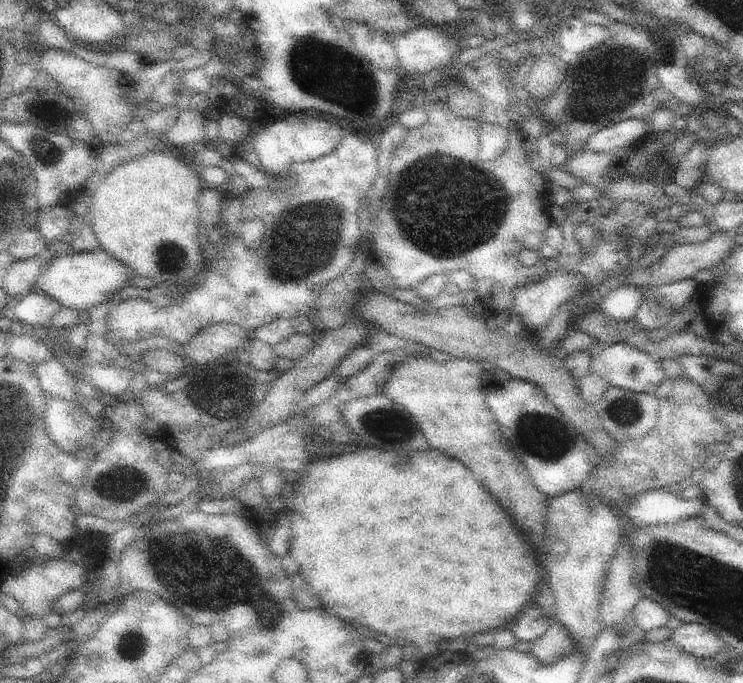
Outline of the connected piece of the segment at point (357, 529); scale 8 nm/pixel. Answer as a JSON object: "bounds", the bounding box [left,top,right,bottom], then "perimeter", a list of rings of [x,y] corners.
{"bounds":[287,444,541,654],"perimeter":[[[323,444],[319,450],[319,456],[309,464],[305,476],[297,480],[297,486],[293,490],[291,500],[291,518],[287,524],[291,526],[291,538],[289,538],[289,556],[299,566],[299,576],[307,582],[307,586],[317,594],[321,608],[325,608],[327,614],[339,616],[347,624],[361,624],[375,632],[381,632],[389,636],[391,640],[403,638],[407,640],[419,654],[425,654],[431,644],[439,646],[441,642],[453,640],[463,636],[465,640],[471,636],[479,636],[485,632],[495,632],[501,628],[509,628],[515,622],[515,616],[533,600],[533,594],[537,590],[541,572],[537,568],[537,562],[533,558],[535,552],[531,552],[531,544],[523,540],[523,536],[517,532],[517,528],[511,524],[505,508],[497,504],[493,496],[487,494],[483,486],[471,476],[471,472],[455,458],[449,458],[437,450],[423,450],[423,452],[409,452],[409,454],[397,454],[397,452],[385,452],[379,448],[361,446],[353,454],[329,454],[331,444]]]}

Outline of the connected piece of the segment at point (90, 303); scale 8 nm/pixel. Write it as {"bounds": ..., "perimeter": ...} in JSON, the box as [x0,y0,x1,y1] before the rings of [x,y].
{"bounds":[37,250,133,312],"perimeter":[[[63,250],[55,254],[51,266],[43,272],[43,276],[37,278],[37,290],[55,298],[61,308],[75,308],[77,312],[87,312],[89,308],[95,308],[111,300],[111,296],[115,296],[117,292],[125,290],[133,276],[133,268],[129,268],[115,256],[109,256],[109,252],[105,250],[97,250],[93,254],[73,254],[71,250]]]}

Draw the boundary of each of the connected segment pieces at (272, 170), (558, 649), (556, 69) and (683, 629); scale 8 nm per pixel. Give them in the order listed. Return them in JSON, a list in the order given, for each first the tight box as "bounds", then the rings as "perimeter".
[{"bounds":[251,112,345,178],"perimeter":[[[295,112],[289,114],[289,118],[281,118],[275,120],[273,124],[265,124],[253,130],[251,134],[251,148],[255,150],[255,154],[259,156],[259,168],[269,174],[269,178],[279,178],[285,176],[287,170],[291,168],[291,164],[305,164],[305,162],[313,162],[317,158],[323,158],[327,154],[331,154],[333,150],[337,150],[337,146],[343,140],[345,134],[345,126],[343,122],[335,124],[331,120],[325,118],[315,118],[315,116],[307,116],[303,112]]]},{"bounds":[531,620,573,666],"perimeter":[[[549,620],[549,628],[547,632],[537,638],[533,644],[531,644],[531,654],[535,656],[535,660],[543,666],[551,666],[555,662],[559,662],[561,658],[569,656],[573,650],[573,644],[571,644],[571,638],[567,634],[567,630],[563,628],[563,624],[559,624],[559,620]]]},{"bounds":[525,54,567,102],"perimeter":[[[541,54],[535,58],[533,68],[527,76],[525,90],[533,100],[547,102],[567,76],[567,64],[551,54]]]},{"bounds":[671,624,727,660],"perimeter":[[[681,624],[677,630],[671,630],[671,640],[687,654],[705,660],[713,660],[717,654],[727,652],[725,642],[703,624]]]}]

